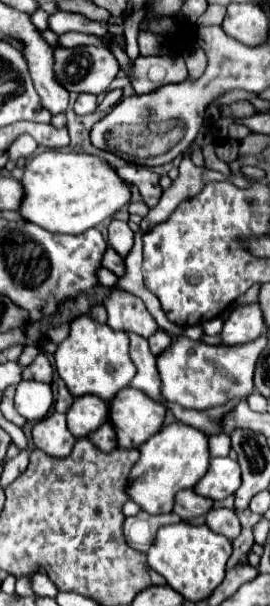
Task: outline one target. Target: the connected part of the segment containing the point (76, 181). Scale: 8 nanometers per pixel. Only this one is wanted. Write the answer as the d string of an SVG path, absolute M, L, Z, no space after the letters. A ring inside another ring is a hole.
M53 149L45 151L29 161L21 177L21 183L25 187L25 199L21 203L19 213L25 219L37 223L39 227L51 233L71 233L71 235L83 233L103 223L105 219L111 219L123 205L131 203L131 185L117 175L115 167L107 159L89 155L89 153L63 153L63 151L53 151Z

